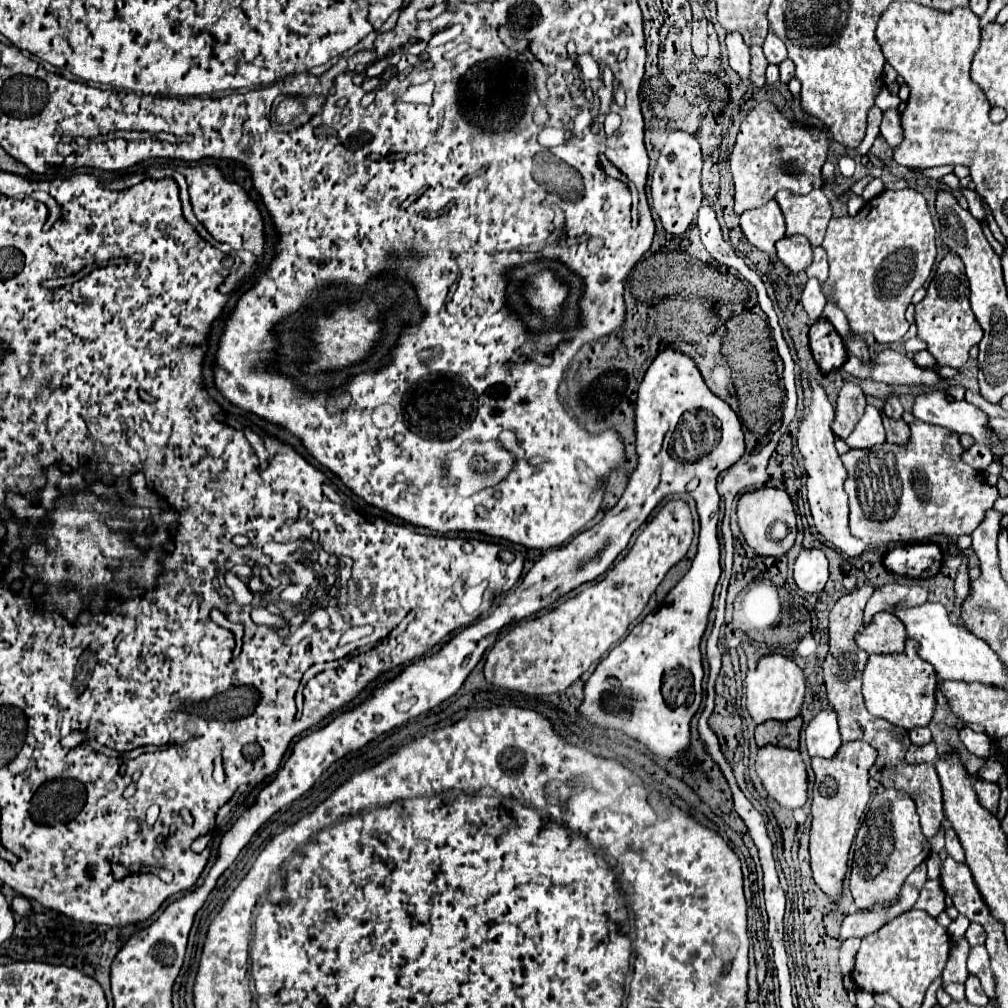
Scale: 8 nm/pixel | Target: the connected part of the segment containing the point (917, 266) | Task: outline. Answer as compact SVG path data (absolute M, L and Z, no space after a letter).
M912 188L904 190L886 190L864 204L864 208L856 216L844 216L844 218L832 218L822 242L822 248L828 254L830 264L830 278L822 286L826 294L830 294L842 312L846 314L850 328L858 334L872 332L875 340L881 344L891 344L903 340L910 324L904 318L906 308L912 302L912 294L922 288L926 282L932 264L936 260L936 244L934 244L934 222L930 216L930 210L926 206L926 200L920 192Z

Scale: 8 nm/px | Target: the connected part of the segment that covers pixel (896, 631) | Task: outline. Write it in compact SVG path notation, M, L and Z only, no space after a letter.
M878 612L870 624L856 634L856 644L868 654L890 654L904 648L904 624L890 612Z

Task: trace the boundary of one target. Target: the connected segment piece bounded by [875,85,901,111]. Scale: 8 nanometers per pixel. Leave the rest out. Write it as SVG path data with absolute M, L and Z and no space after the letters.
M885 85L875 99L875 105L882 111L898 108L900 103L900 98L897 95L891 94Z

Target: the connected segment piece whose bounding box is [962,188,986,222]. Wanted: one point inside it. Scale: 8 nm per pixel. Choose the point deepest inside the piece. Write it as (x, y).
(975, 206)

